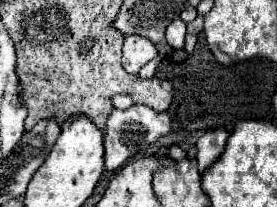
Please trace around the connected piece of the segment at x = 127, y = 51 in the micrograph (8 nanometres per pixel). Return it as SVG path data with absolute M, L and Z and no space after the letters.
M126 36L124 38L124 56L122 56L122 64L124 64L124 70L128 74L138 74L138 70L150 62L154 56L158 54L156 46L148 40L148 38L142 38L142 36Z

